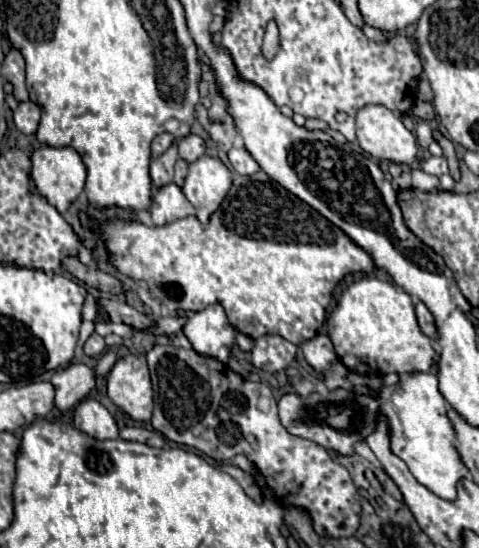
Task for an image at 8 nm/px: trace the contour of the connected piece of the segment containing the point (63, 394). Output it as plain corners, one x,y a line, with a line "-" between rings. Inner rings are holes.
77,362
77,364
69,364
61,372
55,372
51,376
51,382
55,386
57,408
69,410
89,396
89,392
95,388
97,376
89,364

